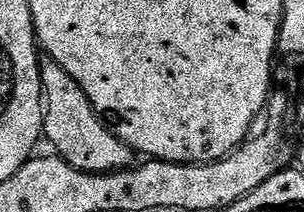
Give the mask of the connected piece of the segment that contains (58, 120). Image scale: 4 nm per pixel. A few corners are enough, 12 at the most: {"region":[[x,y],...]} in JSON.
{"region":[[47,61],[43,134],[58,158],[98,175],[136,152],[104,124],[81,85]]}

